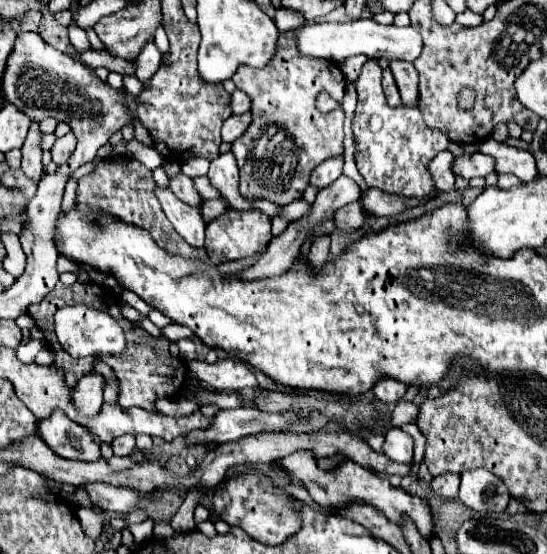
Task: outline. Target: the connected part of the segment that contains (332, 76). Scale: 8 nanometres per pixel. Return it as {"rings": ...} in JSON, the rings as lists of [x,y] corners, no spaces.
{"rings":[[[295,31],[279,33],[279,47],[275,57],[269,61],[265,69],[253,69],[241,65],[239,71],[233,75],[233,81],[239,89],[243,89],[253,99],[253,123],[249,129],[233,141],[233,153],[239,163],[241,179],[239,179],[239,193],[245,199],[267,199],[275,205],[287,205],[295,199],[301,199],[303,191],[309,185],[311,171],[329,157],[343,153],[343,109],[335,107],[329,113],[321,113],[315,109],[315,97],[321,91],[327,91],[337,103],[343,101],[345,95],[345,77],[337,63],[329,59],[315,59],[299,53],[295,47]]]}

